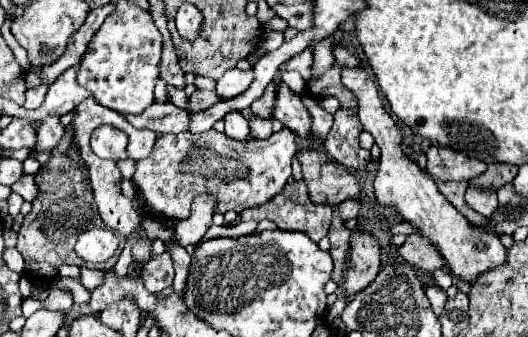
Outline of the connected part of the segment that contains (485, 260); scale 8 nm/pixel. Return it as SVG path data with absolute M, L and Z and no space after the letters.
M346 69L346 73L342 73L342 83L358 99L358 117L364 129L372 133L376 145L382 151L380 169L374 181L374 195L378 205L396 207L396 211L402 215L404 221L416 225L420 229L420 235L428 237L434 243L434 247L438 247L438 251L446 257L450 271L456 273L458 279L474 281L476 275L480 275L482 271L500 267L506 261L506 249L500 243L500 239L478 227L472 227L470 221L458 209L454 209L452 203L438 191L430 175L422 171L416 163L412 163L410 157L404 155L402 133L396 127L390 113L384 109L378 87L370 79L370 75L364 69Z

